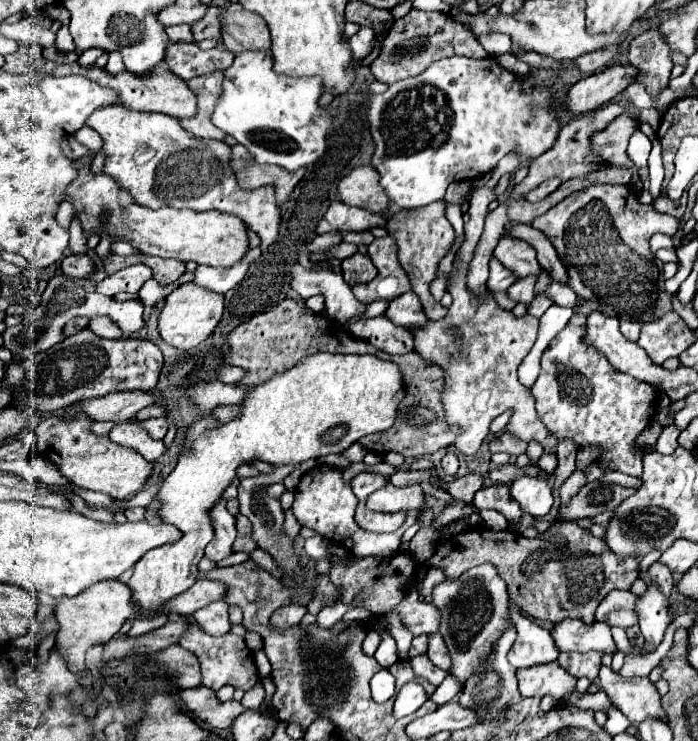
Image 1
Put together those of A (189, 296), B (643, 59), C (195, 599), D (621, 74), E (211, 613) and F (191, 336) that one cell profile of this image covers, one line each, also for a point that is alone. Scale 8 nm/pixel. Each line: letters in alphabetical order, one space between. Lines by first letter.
A F
B
C
D
E

